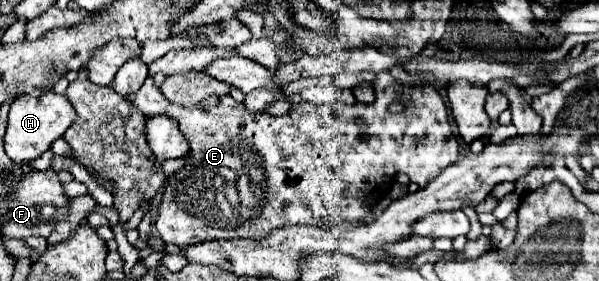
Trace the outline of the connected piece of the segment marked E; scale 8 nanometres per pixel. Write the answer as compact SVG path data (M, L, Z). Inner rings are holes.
M388 72L378 76L376 102L370 106L356 106L360 114L356 114L354 118L360 116L368 123L364 140L359 137L360 131L357 127L343 131L339 125L333 124L333 118L336 117L333 116L334 108L330 104L316 106L310 102L300 102L292 106L284 116L270 116L266 112L246 112L244 104L238 104L232 96L210 96L192 108L182 108L168 102L164 94L160 94L160 90L154 86L152 76L144 80L136 94L132 94L130 102L148 116L172 116L174 120L178 120L182 134L190 142L186 166L174 174L174 180L170 184L164 186L156 220L160 238L176 246L222 238L260 240L268 236L274 228L292 224L310 224L328 230L346 222L346 214L342 212L344 200L348 208L348 220L362 222L372 212L372 206L376 206L380 198L392 188L392 178L396 178L396 174L404 172L410 176L410 180L414 180L414 184L424 188L432 178L436 178L436 174L440 174L440 170L456 164L460 148L456 130L448 120L448 110L440 94L432 86L426 86L414 90L410 96L408 92L400 90L396 80ZM398 94L406 94L410 98L408 108L400 114L392 114L388 106L396 100Z

